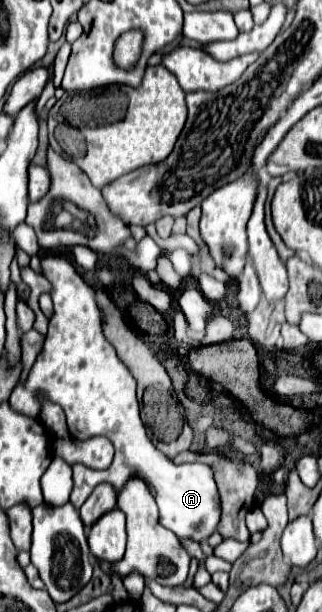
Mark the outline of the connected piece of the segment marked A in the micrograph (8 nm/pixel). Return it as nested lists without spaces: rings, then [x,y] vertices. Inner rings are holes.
[[[60,255],[45,256],[45,258],[41,258],[41,274],[51,282],[49,294],[53,298],[53,314],[49,318],[43,350],[31,368],[33,374],[39,374],[39,378],[31,378],[31,382],[27,382],[25,386],[47,392],[47,398],[65,410],[69,434],[107,436],[115,446],[115,460],[113,460],[111,468],[107,468],[107,470],[93,470],[82,464],[72,466],[74,487],[70,496],[71,504],[75,508],[81,508],[81,504],[89,498],[89,494],[95,490],[95,486],[103,484],[103,482],[111,484],[115,488],[115,492],[119,494],[127,480],[139,476],[149,486],[149,490],[159,506],[161,526],[165,526],[173,534],[177,534],[179,540],[185,540],[185,538],[191,538],[195,542],[207,540],[217,530],[217,524],[221,518],[221,500],[217,496],[213,470],[207,464],[175,464],[151,444],[151,440],[147,436],[147,428],[139,416],[139,402],[135,396],[137,384],[135,384],[131,372],[117,358],[115,348],[105,340],[105,336],[101,332],[101,312],[95,302],[95,292],[75,272],[71,262]]]

